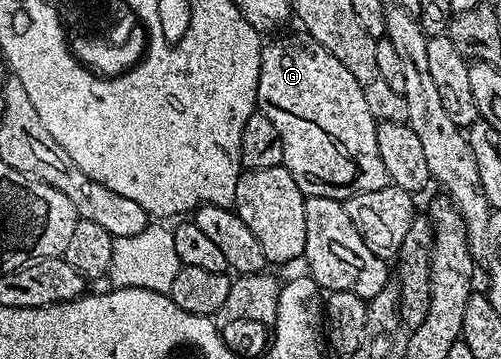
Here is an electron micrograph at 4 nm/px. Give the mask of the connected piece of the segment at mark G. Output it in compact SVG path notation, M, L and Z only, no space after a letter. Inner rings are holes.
M305 32L290 34L287 38L278 38L262 51L260 64L260 80L258 81L257 109L272 124L276 124L276 132L280 132L280 140L284 148L282 165L296 180L296 188L307 198L336 198L345 200L355 194L376 192L390 182L388 172L384 168L384 160L380 160L380 148L376 145L378 123L372 112L368 112L368 104L364 101L364 92L360 84L356 84L356 76L328 52L316 39Z

